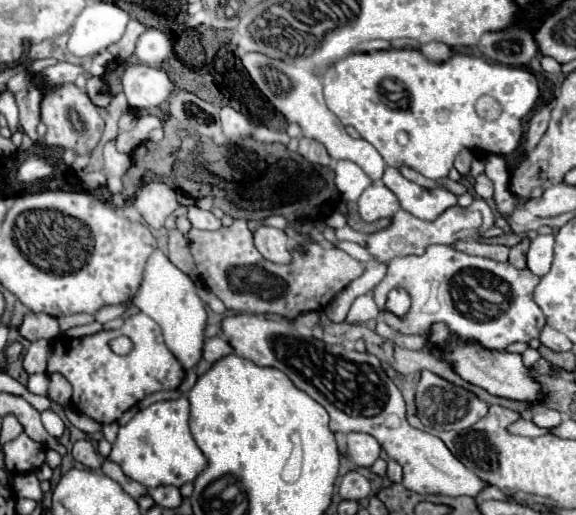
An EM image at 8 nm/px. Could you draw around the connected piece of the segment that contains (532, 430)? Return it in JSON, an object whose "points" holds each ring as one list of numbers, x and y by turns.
{"points":[[524,419,512,423,508,427,508,431,514,433,514,435,526,435,526,437,538,437,538,435,546,435,548,433,548,429,540,429,532,421,524,421]]}

